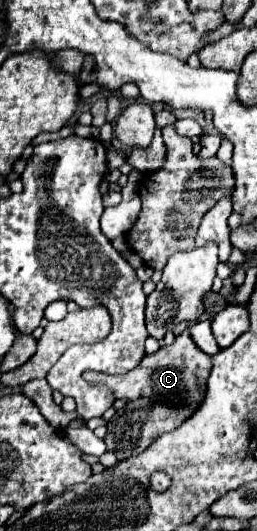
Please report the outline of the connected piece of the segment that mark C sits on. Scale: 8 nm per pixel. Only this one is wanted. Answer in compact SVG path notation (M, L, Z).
M186 328L182 334L174 338L172 344L162 346L154 354L146 354L142 362L126 372L126 374L102 374L102 372L84 372L84 378L90 384L100 384L112 390L116 400L126 400L132 402L136 398L148 398L158 404L168 404L168 406L190 406L190 404L202 404L204 392L200 390L200 384L204 384L212 372L212 358L198 350L190 336L190 328Z

